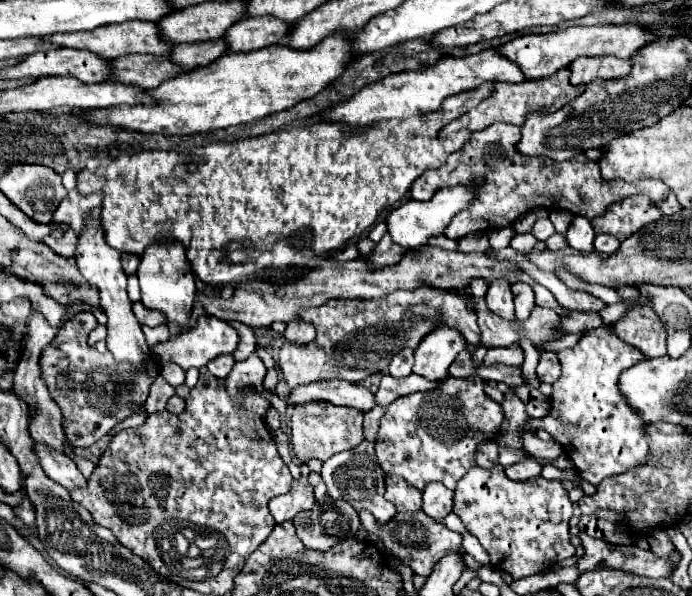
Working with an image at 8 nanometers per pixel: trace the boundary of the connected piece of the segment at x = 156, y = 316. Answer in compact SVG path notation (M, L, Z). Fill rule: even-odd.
M137 302L133 306L135 306L133 312L139 318L139 322L147 322L147 326L159 326L163 322L163 316L159 312L145 312L145 308L143 308L141 302ZM137 306L139 306L139 310L137 310Z

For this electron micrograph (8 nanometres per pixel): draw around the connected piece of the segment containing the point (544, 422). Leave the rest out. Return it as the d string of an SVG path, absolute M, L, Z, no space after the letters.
M601 324L599 328L587 332L577 342L577 346L559 352L559 362L563 364L563 376L552 384L555 402L551 402L551 410L545 418L532 419L525 412L525 404L513 392L509 392L509 390L505 392L505 400L501 402L501 406L503 406L505 418L509 420L509 430L507 430L507 434L499 434L499 440L495 440L495 442L505 444L505 446L513 446L513 448L521 448L521 444L519 444L519 428L521 426L527 426L527 428L534 430L547 430L565 450L571 450L565 454L573 460L581 478L593 486L597 486L603 478L623 474L627 470L643 466L647 462L647 454L649 454L649 434L645 430L645 422L639 416L639 410L629 406L623 392L619 390L621 372L643 362L643 360L647 360L647 356L639 348L621 340L617 336L617 332L613 330L613 326Z

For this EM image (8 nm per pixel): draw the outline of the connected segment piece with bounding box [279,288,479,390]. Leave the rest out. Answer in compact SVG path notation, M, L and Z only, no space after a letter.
M417 288L411 292L399 290L387 294L383 300L331 300L325 306L301 310L299 317L311 322L317 332L315 340L307 346L289 344L279 350L279 368L289 390L325 378L361 382L369 374L383 372L395 352L403 348L415 350L423 334L431 332L431 328L443 320L453 328L459 328L467 344L475 346L479 340L477 316L469 312L465 300L455 296L451 290Z

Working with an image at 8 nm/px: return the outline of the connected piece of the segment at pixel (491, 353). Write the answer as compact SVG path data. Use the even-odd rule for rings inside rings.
M511 344L507 348L489 348L485 356L485 364L507 364L507 366L521 366L523 364L523 350L517 344Z

